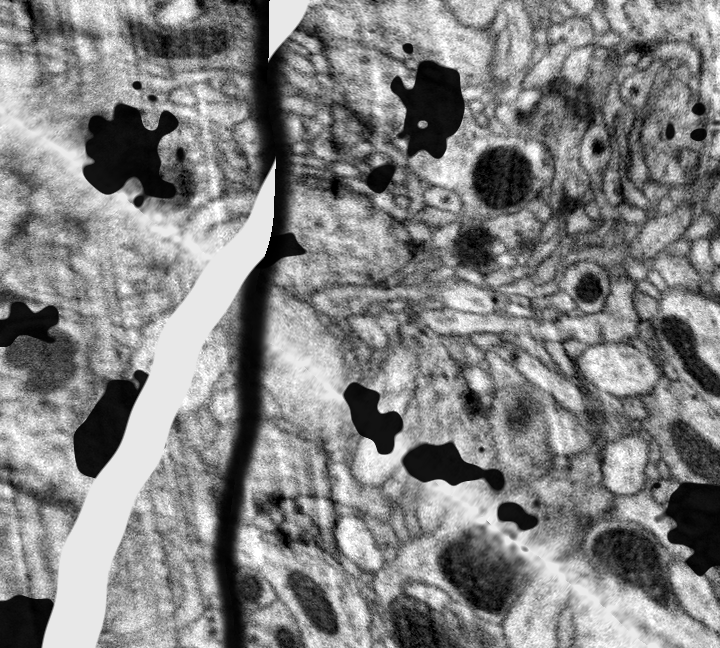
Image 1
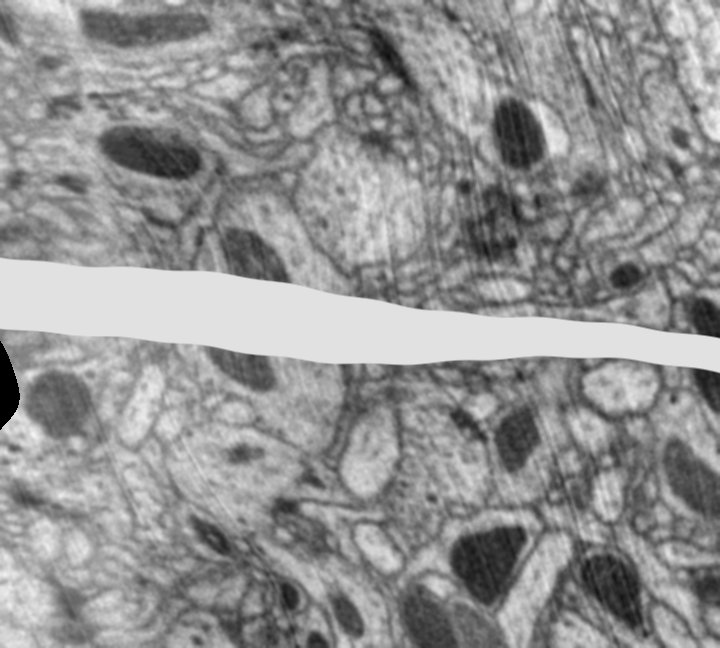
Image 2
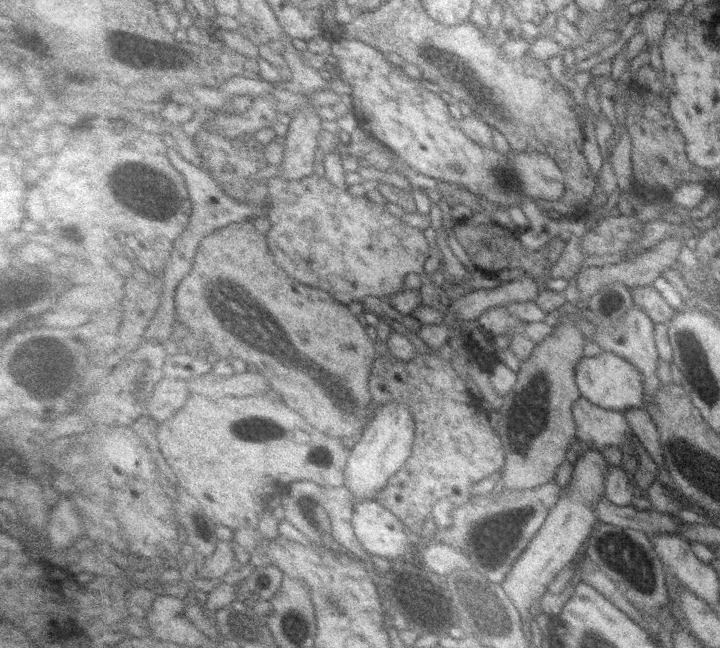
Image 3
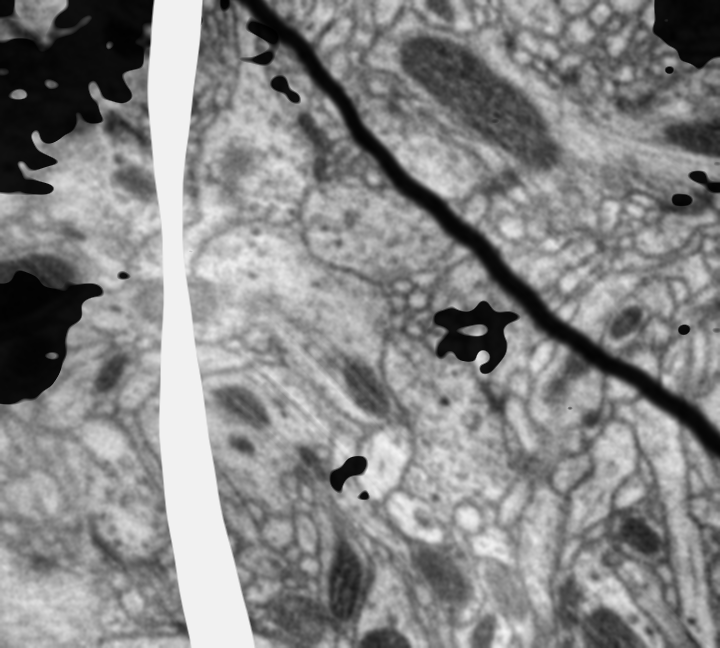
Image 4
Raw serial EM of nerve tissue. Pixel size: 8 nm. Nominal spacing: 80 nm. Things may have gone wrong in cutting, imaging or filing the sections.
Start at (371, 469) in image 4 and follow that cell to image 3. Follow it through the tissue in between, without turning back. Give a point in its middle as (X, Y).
(385, 447)

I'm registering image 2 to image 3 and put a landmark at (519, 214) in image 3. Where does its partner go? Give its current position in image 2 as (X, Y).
(525, 181)

